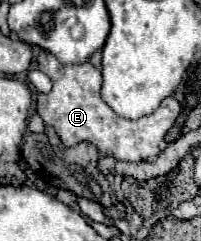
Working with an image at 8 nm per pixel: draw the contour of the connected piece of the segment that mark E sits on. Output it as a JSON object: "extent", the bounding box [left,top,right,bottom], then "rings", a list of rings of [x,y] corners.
{"extent":[37,53,181,161],"rings":[[[41,53],[37,57],[37,67],[53,81],[53,89],[47,95],[37,95],[37,113],[51,125],[63,147],[75,147],[81,141],[87,141],[99,149],[99,155],[111,155],[119,161],[149,161],[155,159],[161,151],[161,143],[165,133],[175,123],[181,107],[173,97],[163,99],[163,103],[151,113],[141,119],[129,121],[119,117],[99,95],[101,89],[101,71],[91,63],[77,63],[77,65],[63,65],[51,53]]]}

